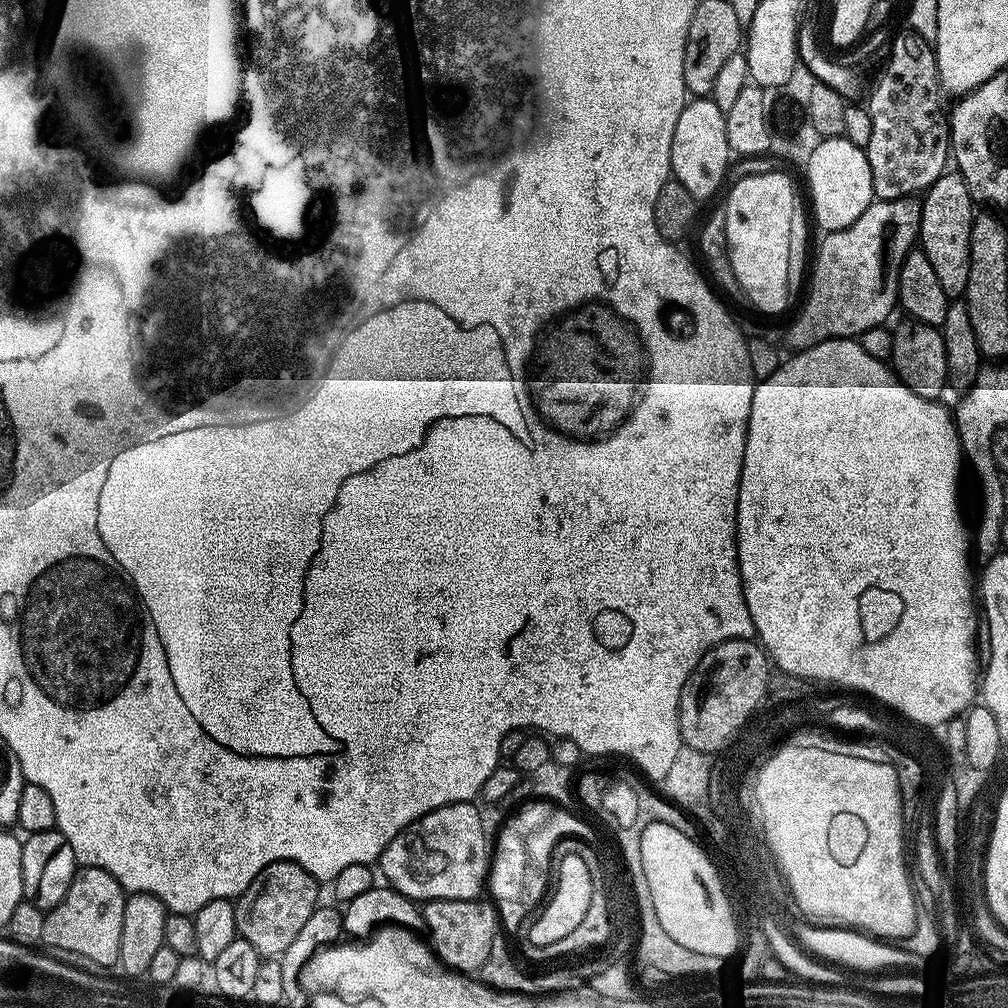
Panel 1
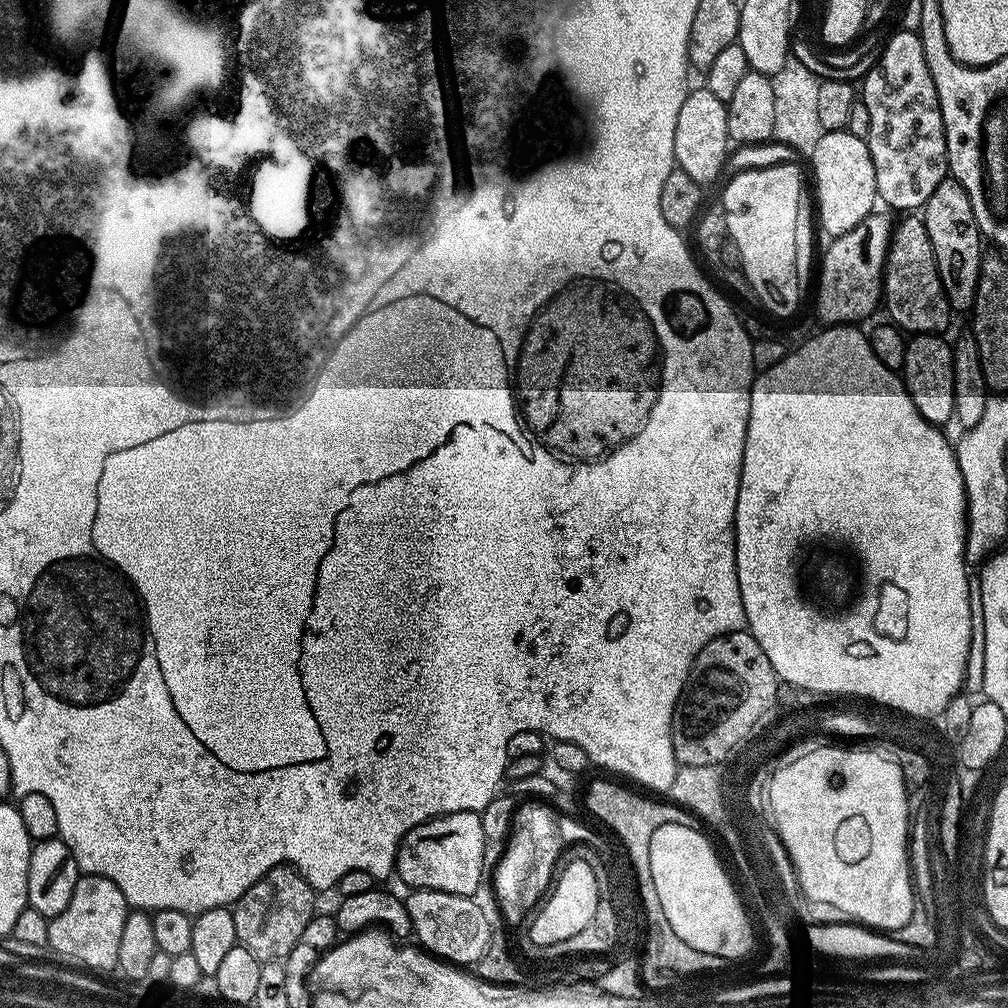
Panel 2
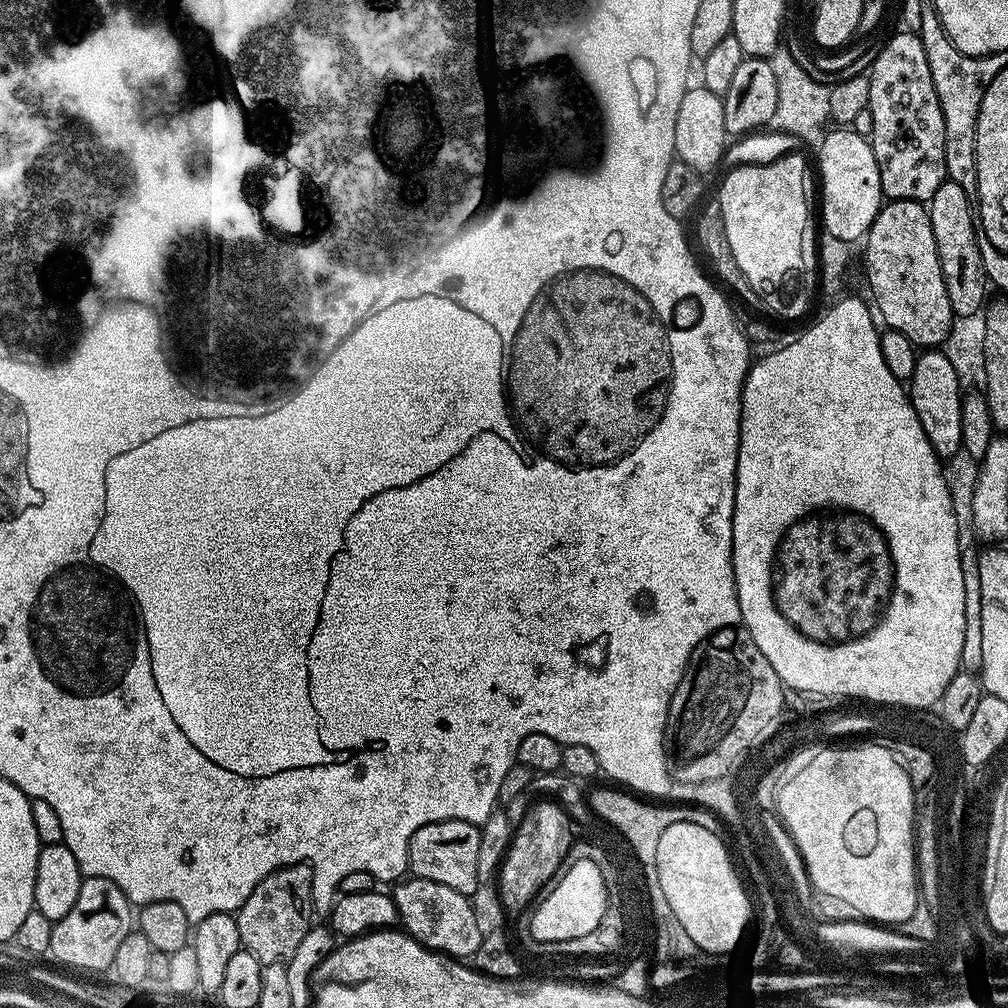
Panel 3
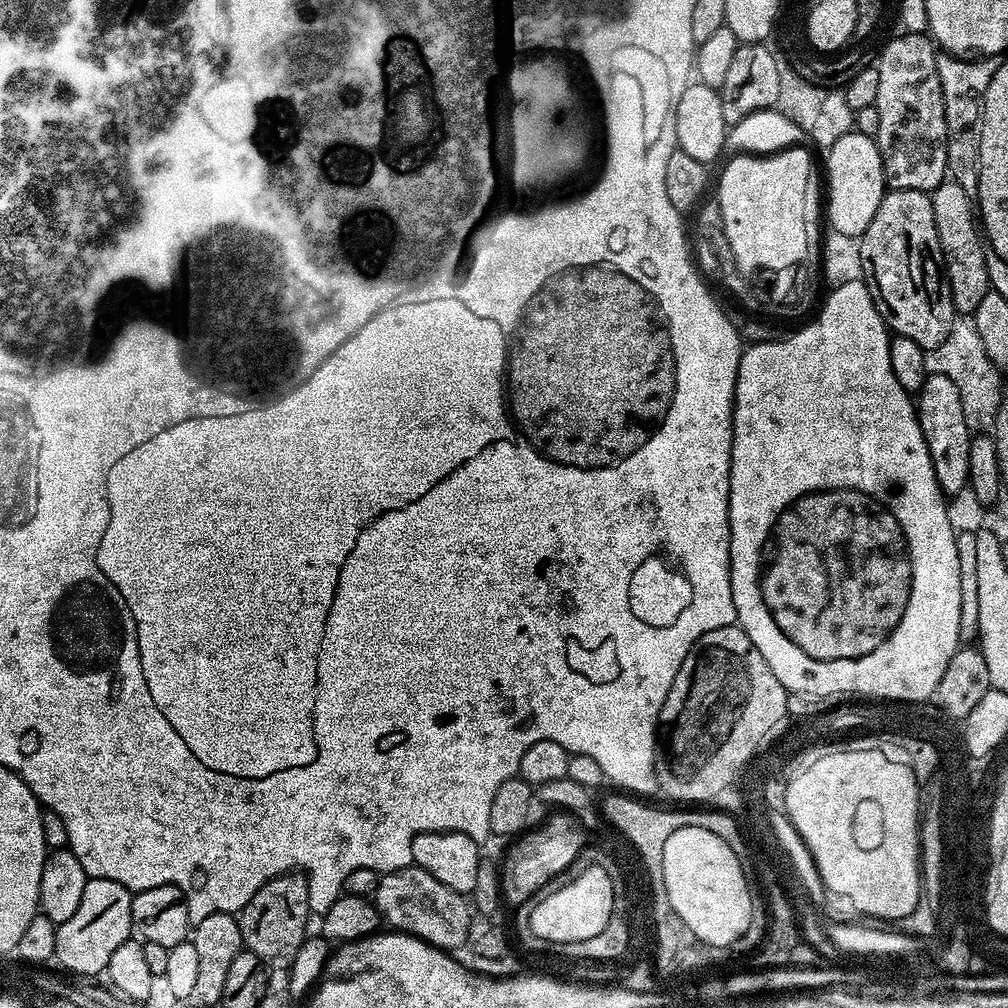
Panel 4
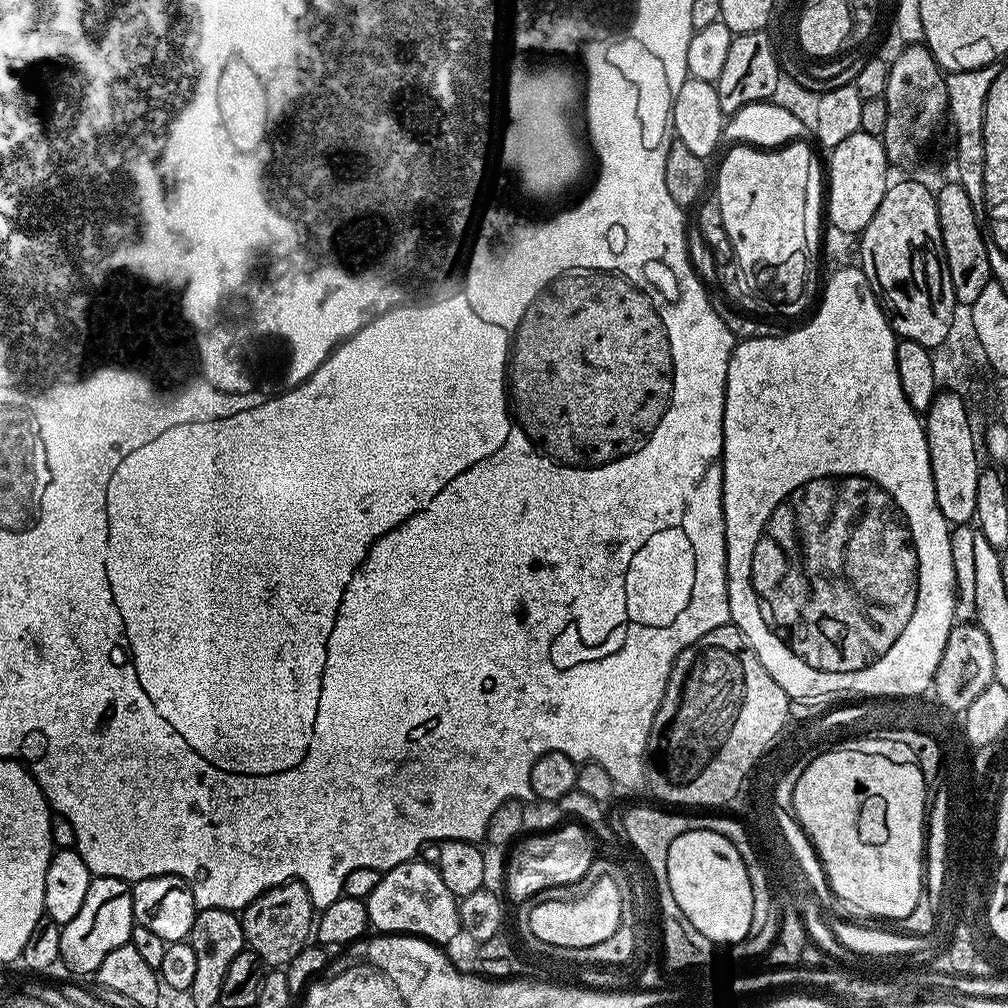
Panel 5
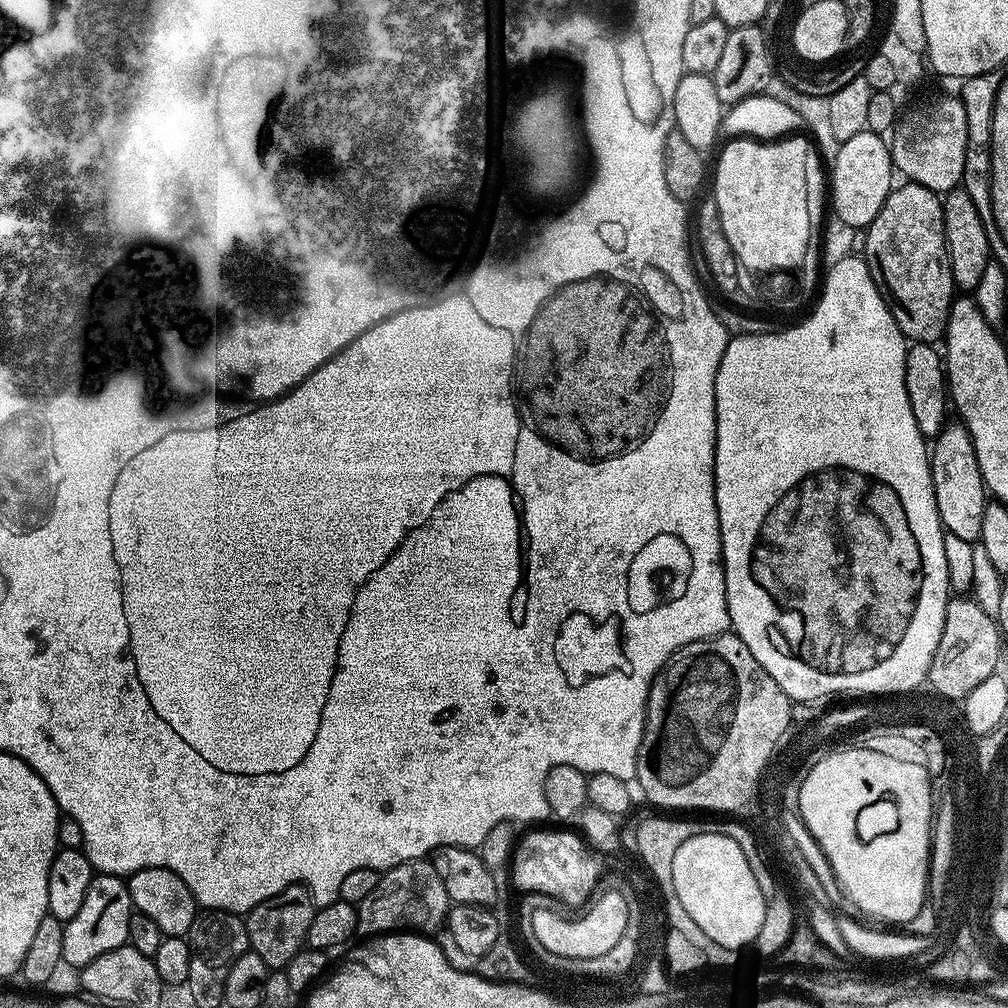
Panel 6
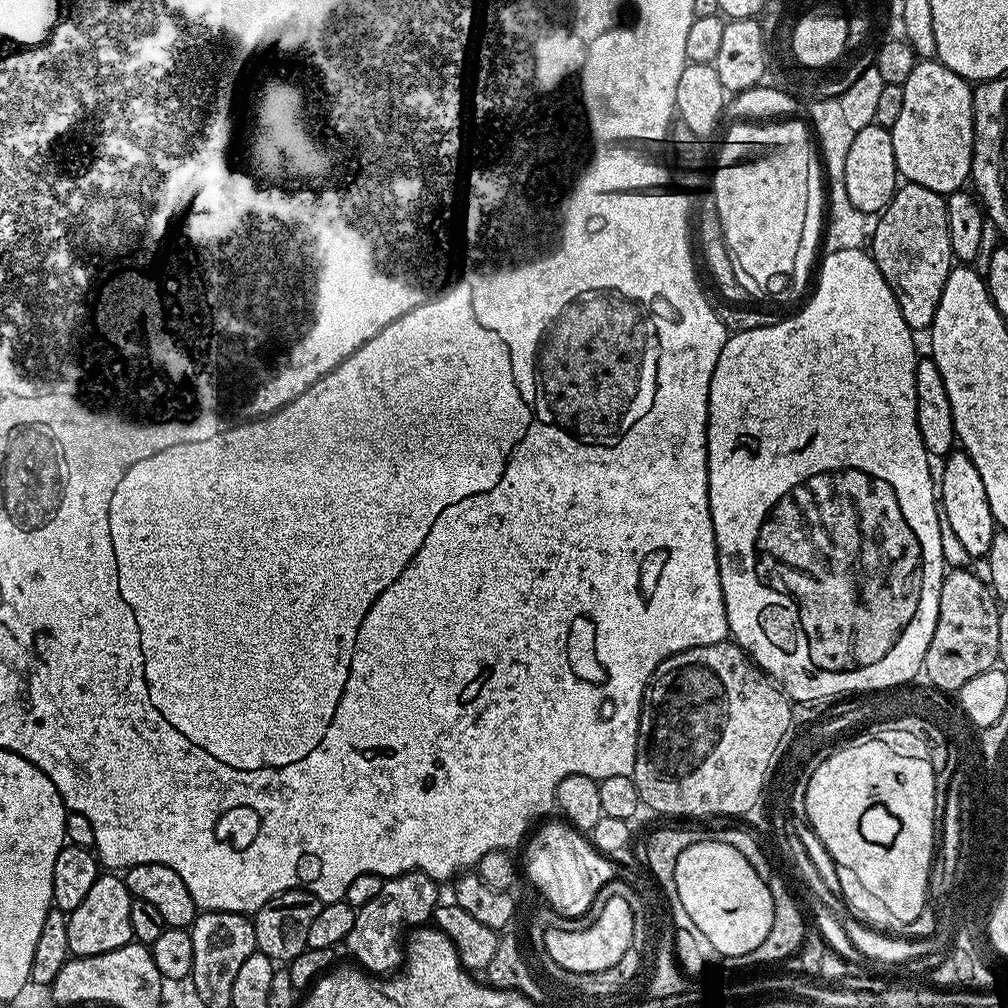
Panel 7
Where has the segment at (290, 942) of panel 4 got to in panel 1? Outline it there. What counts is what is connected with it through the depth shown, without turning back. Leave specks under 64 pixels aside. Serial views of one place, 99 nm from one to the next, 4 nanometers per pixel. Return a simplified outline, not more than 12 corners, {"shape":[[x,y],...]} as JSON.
{"shape":[[289,860],[235,901],[239,939],[279,958],[321,903]]}

